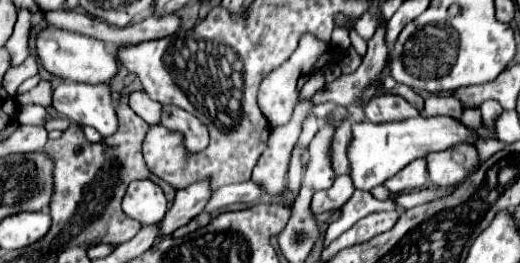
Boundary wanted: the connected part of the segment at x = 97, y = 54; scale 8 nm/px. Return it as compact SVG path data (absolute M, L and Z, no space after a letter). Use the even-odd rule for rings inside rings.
M44 29L36 39L36 55L42 61L44 69L58 75L60 79L76 81L76 83L110 83L118 75L116 55L110 53L98 39L90 39L78 33L60 31L60 29Z

